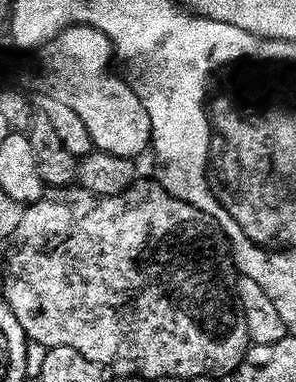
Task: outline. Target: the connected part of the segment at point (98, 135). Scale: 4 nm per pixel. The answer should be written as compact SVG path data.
M68 26L44 47L49 66L73 89L71 101L75 112L87 124L96 149L111 152L111 156L136 159L150 149L151 120L147 116L142 91L117 71L113 63L115 45L99 30L90 26Z

